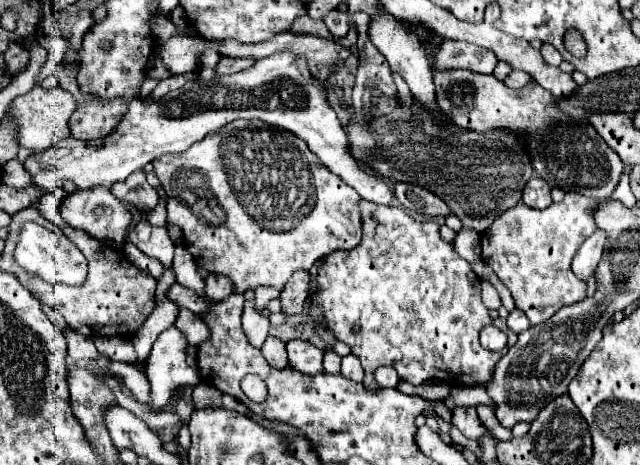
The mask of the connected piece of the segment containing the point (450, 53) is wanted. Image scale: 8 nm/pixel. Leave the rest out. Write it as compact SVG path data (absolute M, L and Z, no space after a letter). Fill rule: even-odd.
M444 40L434 54L434 66L440 66L440 70L470 68L476 72L492 74L496 64L498 58L492 54L492 50L484 50L482 46L456 40Z

